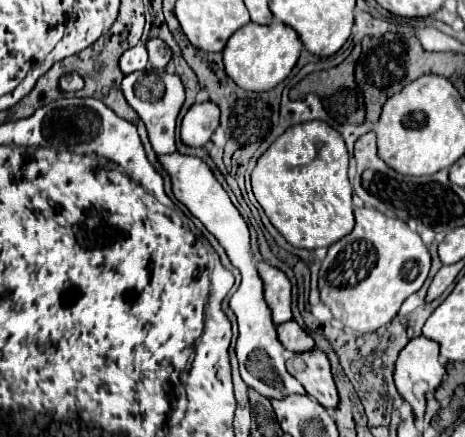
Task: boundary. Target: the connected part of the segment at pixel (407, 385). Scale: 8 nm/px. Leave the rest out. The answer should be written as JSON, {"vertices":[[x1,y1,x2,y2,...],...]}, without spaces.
{"vertices":[[418,336,414,340,410,340,404,350,400,352,398,360,396,360,396,372,394,372,394,382,396,382,396,388,400,392,400,396,410,404,412,408,412,414,416,416,416,420,424,418,426,414,426,392,428,390,436,390,444,378,446,370,444,366,438,362,438,344,424,338,424,336]]}

